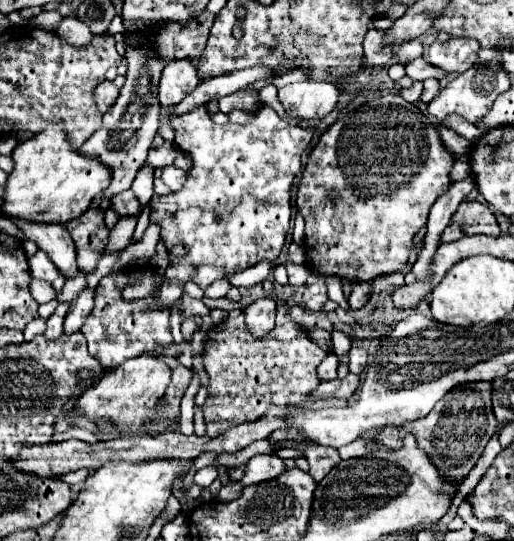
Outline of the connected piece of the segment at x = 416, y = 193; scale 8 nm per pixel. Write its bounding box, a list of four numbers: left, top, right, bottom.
[296,93,454,283]

